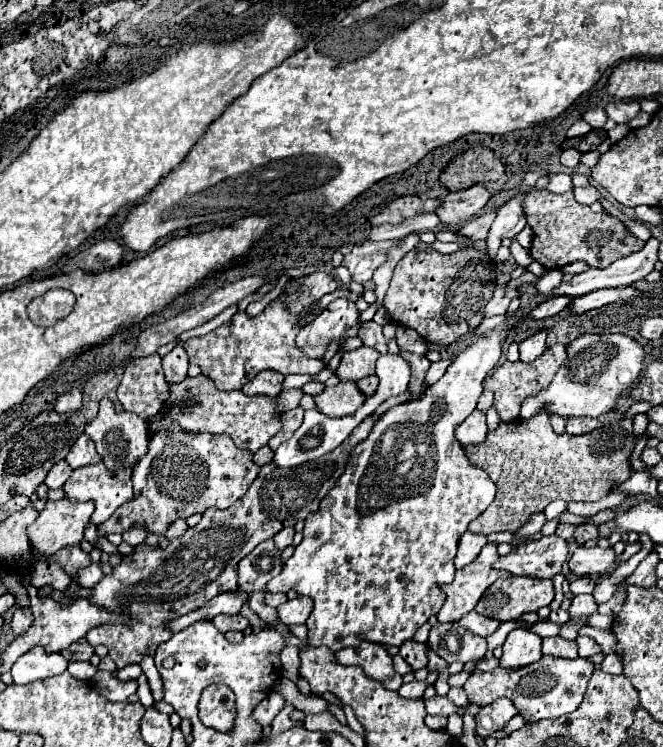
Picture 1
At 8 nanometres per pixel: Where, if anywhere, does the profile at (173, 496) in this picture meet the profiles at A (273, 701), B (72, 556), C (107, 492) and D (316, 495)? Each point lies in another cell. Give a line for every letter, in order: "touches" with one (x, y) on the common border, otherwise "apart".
A: apart
B: apart
C: touches (123, 503)
D: touches (233, 503)

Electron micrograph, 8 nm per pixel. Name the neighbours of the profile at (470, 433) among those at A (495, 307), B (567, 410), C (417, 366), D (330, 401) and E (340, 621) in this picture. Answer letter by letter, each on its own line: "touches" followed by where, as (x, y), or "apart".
A: apart
B: apart
C: apart
D: apart
E: touches (458, 425)

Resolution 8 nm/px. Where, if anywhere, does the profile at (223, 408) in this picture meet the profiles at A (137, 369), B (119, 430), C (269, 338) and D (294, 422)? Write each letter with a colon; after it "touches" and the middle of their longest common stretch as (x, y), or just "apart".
A: touches (167, 397)
B: touches (147, 428)
C: touches (216, 386)
D: touches (277, 431)

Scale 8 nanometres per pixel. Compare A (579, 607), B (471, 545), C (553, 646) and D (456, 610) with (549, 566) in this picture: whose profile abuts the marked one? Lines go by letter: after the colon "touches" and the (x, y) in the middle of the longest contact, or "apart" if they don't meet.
A: apart
B: apart
C: apart
D: touches (499, 569)

